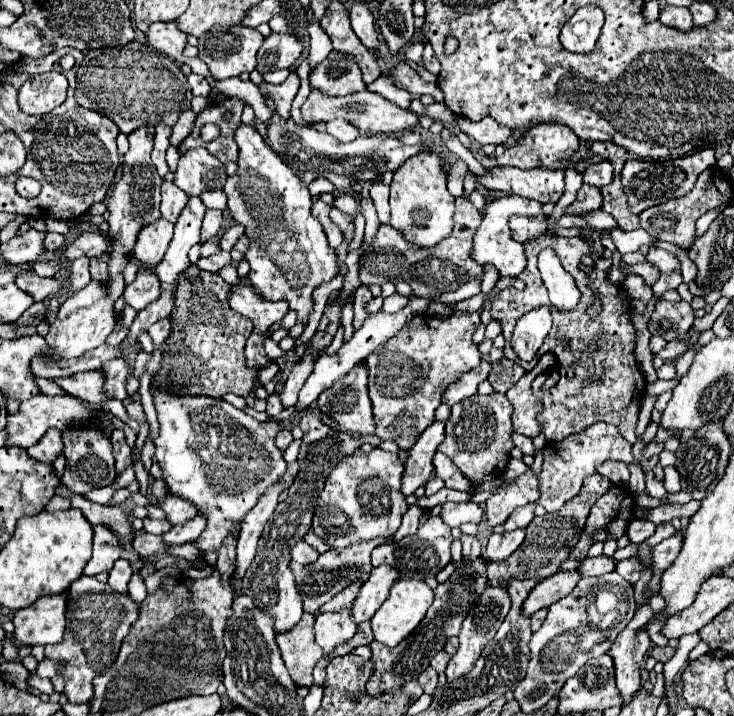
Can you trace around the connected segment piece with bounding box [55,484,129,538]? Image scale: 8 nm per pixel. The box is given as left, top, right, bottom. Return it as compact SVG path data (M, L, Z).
M59 484L55 494L69 498L71 504L83 512L83 516L89 520L91 526L103 526L103 528L115 532L119 538L129 534L129 518L119 506L105 506L105 504L91 502L89 498L67 490L65 484Z

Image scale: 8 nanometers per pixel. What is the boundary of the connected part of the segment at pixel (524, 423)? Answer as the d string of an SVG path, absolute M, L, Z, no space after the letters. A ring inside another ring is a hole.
M542 356L531 372L527 372L517 384L513 384L509 390L507 390L507 398L509 402L513 404L513 428L517 434L523 434L523 436L537 436L541 432L535 416L537 416L537 410L541 410L541 402L533 396L531 392L531 382L535 380L535 376L539 376L549 370L557 371L558 368L542 368Z

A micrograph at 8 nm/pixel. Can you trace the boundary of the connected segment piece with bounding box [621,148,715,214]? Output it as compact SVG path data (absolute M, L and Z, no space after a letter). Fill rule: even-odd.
M703 148L699 152L693 152L689 156L683 158L675 158L675 160L637 160L631 158L625 162L625 168L621 172L621 182L623 182L623 190L629 196L629 210L633 214L641 214L643 210L663 204L667 200L685 196L693 190L699 174L707 168L715 166L715 150L713 148Z

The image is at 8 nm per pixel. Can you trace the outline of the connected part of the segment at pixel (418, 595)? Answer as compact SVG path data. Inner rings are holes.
M399 578L395 580L395 584L391 586L391 592L387 596L387 600L383 602L383 606L375 612L375 616L371 618L371 628L375 634L375 640L393 648L395 644L399 644L399 640L403 640L405 636L409 636L409 632L413 632L419 622L423 620L427 608L433 602L433 590L417 578Z

